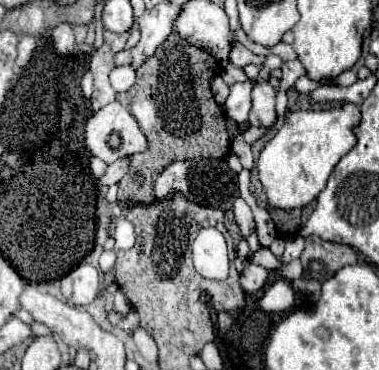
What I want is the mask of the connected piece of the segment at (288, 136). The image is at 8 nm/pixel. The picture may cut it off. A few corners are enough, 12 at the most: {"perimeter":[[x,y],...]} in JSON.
{"perimeter":[[358,107],[294,111],[258,157],[274,209],[302,209],[354,147]]}

